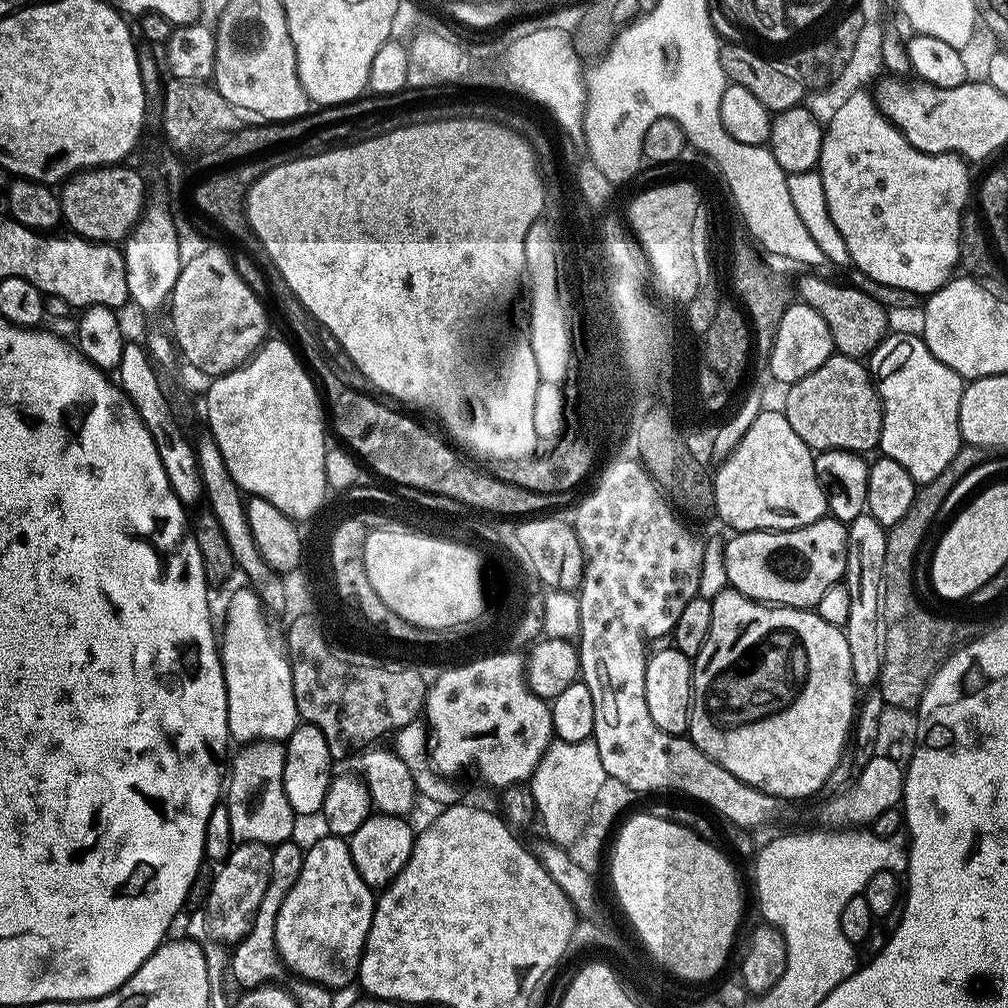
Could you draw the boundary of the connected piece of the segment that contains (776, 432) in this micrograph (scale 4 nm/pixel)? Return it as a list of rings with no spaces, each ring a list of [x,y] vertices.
[[[765,410],[758,414],[758,418],[754,418],[754,426],[750,426],[750,430],[746,430],[746,434],[735,444],[732,451],[719,461],[720,469],[714,473],[712,481],[714,512],[721,516],[726,523],[736,532],[788,532],[792,528],[805,528],[814,522],[825,519],[829,515],[828,499],[824,493],[824,487],[818,482],[818,474],[814,470],[814,462],[816,461],[813,449],[806,446],[806,442],[802,442],[802,438],[798,438],[798,434],[794,434],[794,430],[790,426],[790,422],[786,422],[783,411]]]

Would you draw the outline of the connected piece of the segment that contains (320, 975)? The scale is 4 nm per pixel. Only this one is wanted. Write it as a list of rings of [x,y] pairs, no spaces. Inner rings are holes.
[[[324,834],[321,840],[316,840],[312,845],[307,845],[304,853],[304,861],[302,862],[302,870],[298,874],[298,878],[294,882],[294,886],[290,886],[290,894],[286,894],[286,898],[282,902],[282,906],[278,910],[278,918],[276,919],[276,948],[281,961],[285,960],[294,971],[300,976],[305,976],[305,981],[316,984],[323,984],[329,990],[337,990],[336,988],[344,988],[348,983],[357,979],[360,970],[360,959],[364,957],[364,943],[368,937],[368,931],[372,925],[372,915],[376,909],[376,900],[374,899],[373,889],[368,887],[366,882],[362,882],[362,878],[358,874],[358,870],[352,861],[352,855],[348,849],[348,840],[343,836],[333,836]]]

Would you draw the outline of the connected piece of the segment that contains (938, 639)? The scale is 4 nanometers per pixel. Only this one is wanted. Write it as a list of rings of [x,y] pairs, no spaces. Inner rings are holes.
[[[964,444],[950,458],[946,470],[934,478],[934,482],[926,482],[917,487],[914,494],[914,502],[910,502],[910,510],[906,510],[906,518],[898,522],[893,528],[887,529],[886,538],[886,567],[882,570],[882,584],[880,594],[880,605],[882,606],[882,618],[884,619],[884,653],[880,663],[880,676],[878,687],[885,705],[890,708],[919,709],[922,698],[928,689],[928,683],[934,678],[936,669],[944,665],[944,661],[956,651],[957,648],[968,643],[973,639],[974,631],[968,624],[959,628],[952,620],[947,620],[944,616],[931,616],[922,605],[916,601],[916,592],[912,589],[912,563],[916,560],[916,555],[920,552],[920,547],[924,544],[924,539],[928,536],[928,531],[932,528],[932,523],[937,523],[939,511],[942,510],[942,504],[946,496],[950,494],[954,486],[961,482],[962,478],[974,470],[979,464],[986,460],[985,449],[974,446],[973,444]]]

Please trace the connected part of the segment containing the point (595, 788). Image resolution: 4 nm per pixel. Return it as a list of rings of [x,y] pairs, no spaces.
[[[595,739],[585,740],[583,745],[566,743],[564,740],[548,745],[548,750],[528,781],[528,789],[535,798],[537,815],[547,834],[545,837],[551,843],[560,845],[561,842],[572,842],[580,834],[606,778]]]

